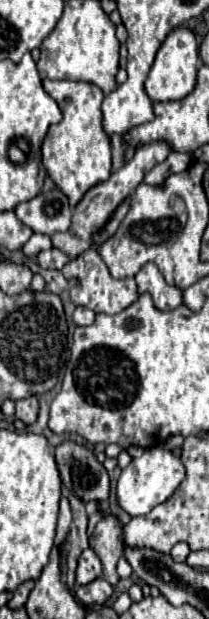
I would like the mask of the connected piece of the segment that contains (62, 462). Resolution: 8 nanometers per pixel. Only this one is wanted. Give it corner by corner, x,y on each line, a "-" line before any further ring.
64,441
54,447
54,457
62,483
76,493
84,503
94,501
102,505
110,495
108,473
102,463
98,463
94,451
74,441

